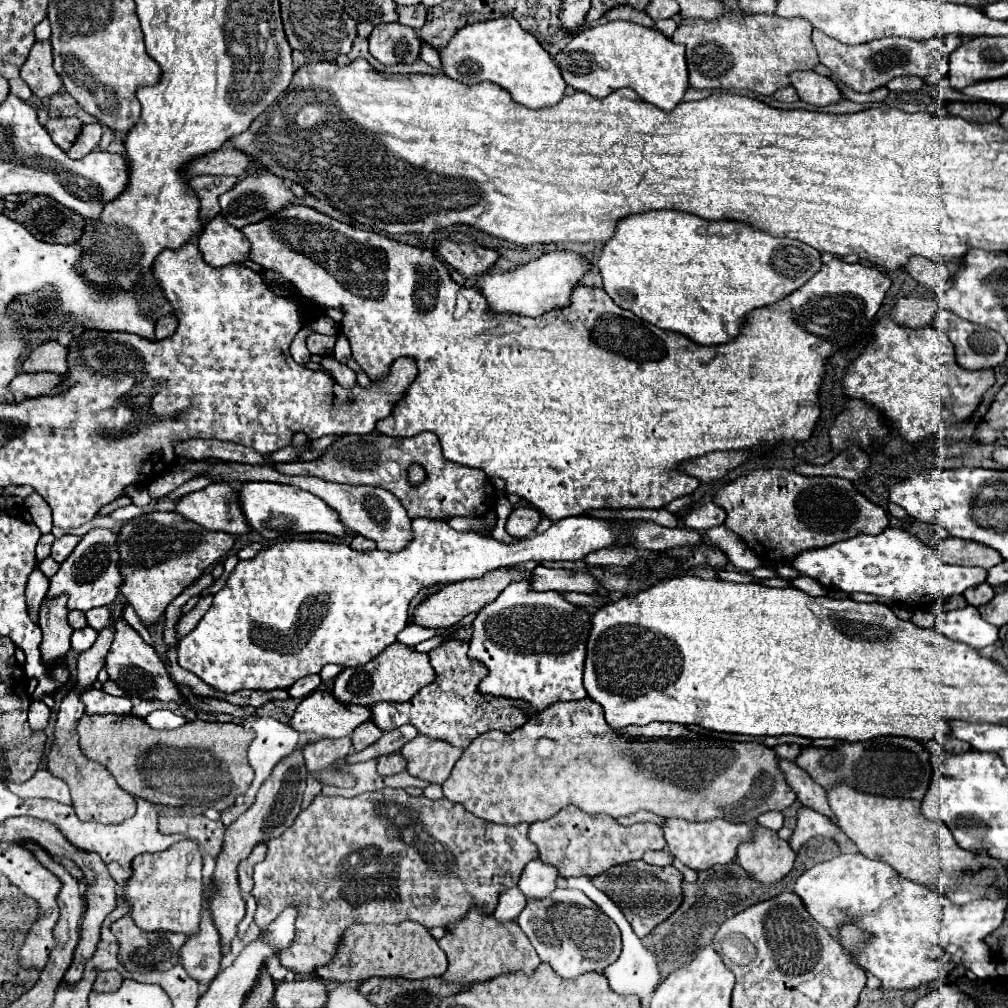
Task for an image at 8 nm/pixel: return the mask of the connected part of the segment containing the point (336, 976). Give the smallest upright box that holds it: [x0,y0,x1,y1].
[316,922,448,980]

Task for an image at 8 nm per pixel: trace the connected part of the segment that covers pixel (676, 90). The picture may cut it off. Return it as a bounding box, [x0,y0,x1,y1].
[554,22,688,112]

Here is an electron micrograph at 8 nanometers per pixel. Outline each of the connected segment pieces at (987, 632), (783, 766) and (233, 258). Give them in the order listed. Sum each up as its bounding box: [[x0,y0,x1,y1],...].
[[940,608,998,648],[778,758,832,818],[198,214,250,266]]

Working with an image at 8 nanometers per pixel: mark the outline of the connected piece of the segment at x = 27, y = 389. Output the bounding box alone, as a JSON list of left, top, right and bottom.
[8,372,62,396]

